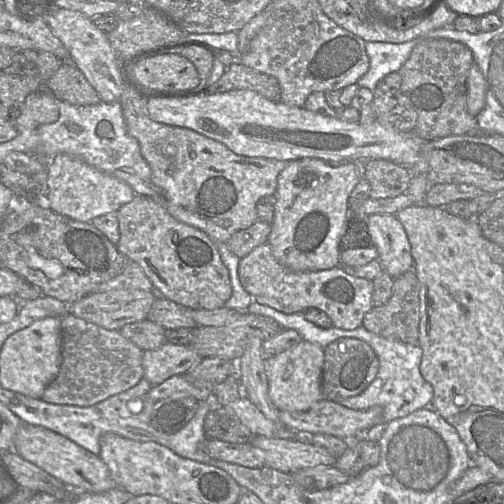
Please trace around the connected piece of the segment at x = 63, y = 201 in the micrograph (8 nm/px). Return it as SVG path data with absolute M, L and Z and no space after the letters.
M58 154L50 162L47 168L45 204L54 212L69 217L79 222L91 222L94 218L107 213L116 213L124 204L135 197L135 192L126 182L106 174L85 163L79 158L69 154Z

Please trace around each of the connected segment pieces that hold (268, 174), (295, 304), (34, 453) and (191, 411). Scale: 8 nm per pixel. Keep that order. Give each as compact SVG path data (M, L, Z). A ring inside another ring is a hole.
M126 84L119 101L127 131L139 142L141 154L151 168L151 182L162 192L163 204L176 220L203 231L214 242L226 243L235 232L258 221L258 201L275 194L278 176L289 161L238 155L221 142L193 130L158 123L148 116L146 99Z
M267 242L240 259L238 274L243 288L252 296L254 302L285 314L303 313L306 309L317 308L330 317L334 327L343 330L353 330L360 327L365 314L374 307L372 301L373 281L349 275L341 266L321 271L297 272L289 270L277 261Z
M24 423L15 436L13 449L74 492L102 493L116 487L107 466L99 456L42 426Z
M176 393L156 402L149 423L159 432L174 434L195 415L199 401L185 393Z

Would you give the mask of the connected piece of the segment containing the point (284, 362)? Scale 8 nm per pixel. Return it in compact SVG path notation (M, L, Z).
M302 340L296 346L266 359L269 398L279 411L302 412L322 399L324 349Z

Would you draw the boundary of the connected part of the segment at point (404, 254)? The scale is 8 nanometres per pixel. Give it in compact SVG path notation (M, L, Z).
M373 214L365 222L383 271L395 279L414 268L406 231L396 215Z

